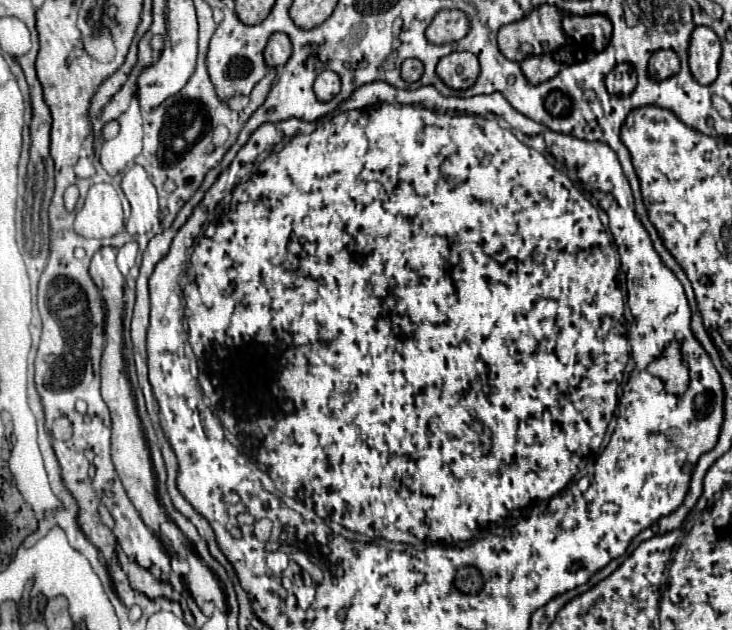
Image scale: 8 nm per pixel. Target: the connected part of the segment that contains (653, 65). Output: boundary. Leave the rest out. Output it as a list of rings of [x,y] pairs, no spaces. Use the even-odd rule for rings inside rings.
[[[660,49],[650,57],[648,73],[654,81],[668,79],[680,71],[680,59],[672,49]]]

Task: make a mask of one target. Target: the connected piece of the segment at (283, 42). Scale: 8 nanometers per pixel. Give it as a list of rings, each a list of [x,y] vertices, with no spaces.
[[[274,33],[268,39],[268,45],[264,49],[264,59],[268,67],[282,67],[292,55],[292,43],[286,33]]]

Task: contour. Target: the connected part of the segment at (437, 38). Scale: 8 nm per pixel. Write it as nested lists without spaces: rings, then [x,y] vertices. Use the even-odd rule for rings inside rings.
[[[442,9],[426,29],[426,37],[432,43],[460,41],[466,33],[468,33],[468,17],[460,9]]]

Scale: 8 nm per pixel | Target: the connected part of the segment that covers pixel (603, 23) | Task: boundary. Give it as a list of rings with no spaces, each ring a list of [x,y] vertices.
[[[594,13],[594,15],[564,15],[562,19],[564,33],[570,35],[578,43],[586,43],[596,51],[602,51],[610,43],[612,35],[612,23],[606,15]]]

